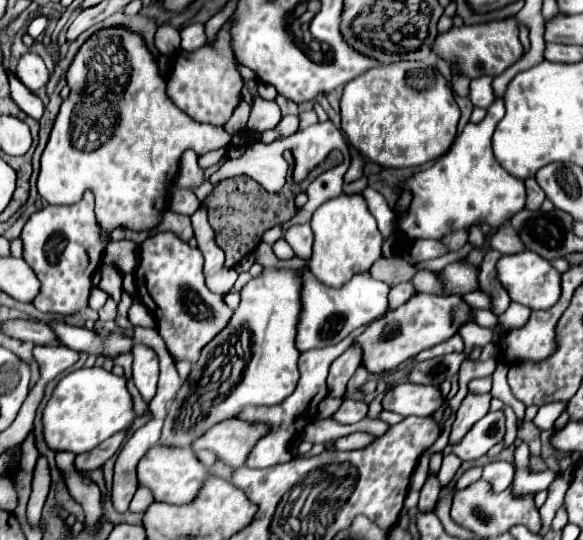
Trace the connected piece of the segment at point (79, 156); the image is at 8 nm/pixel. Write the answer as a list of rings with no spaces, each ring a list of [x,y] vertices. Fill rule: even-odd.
[[[100,28],[94,32],[76,52],[66,82],[70,96],[60,106],[42,154],[38,192],[48,204],[76,204],[82,192],[90,188],[96,196],[98,226],[106,232],[116,228],[154,230],[166,212],[166,196],[178,174],[180,156],[186,150],[206,154],[226,146],[232,138],[220,126],[190,120],[170,102],[164,76],[158,72],[158,60],[144,38],[128,28]],[[94,68],[108,68],[108,82],[100,82],[100,76],[96,76],[96,116],[82,114],[78,118],[84,106],[84,90],[92,88],[88,74]],[[94,130],[96,146],[90,146]]]

